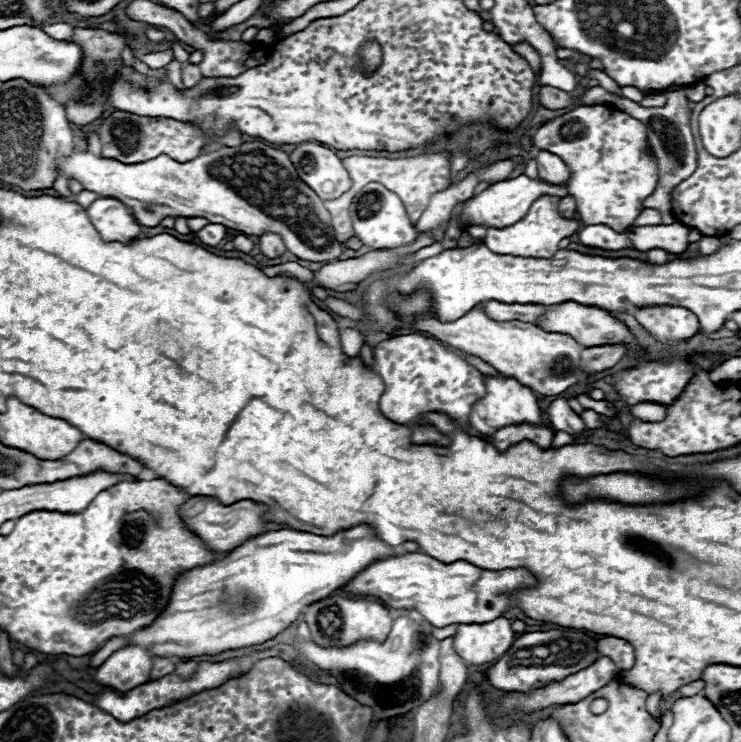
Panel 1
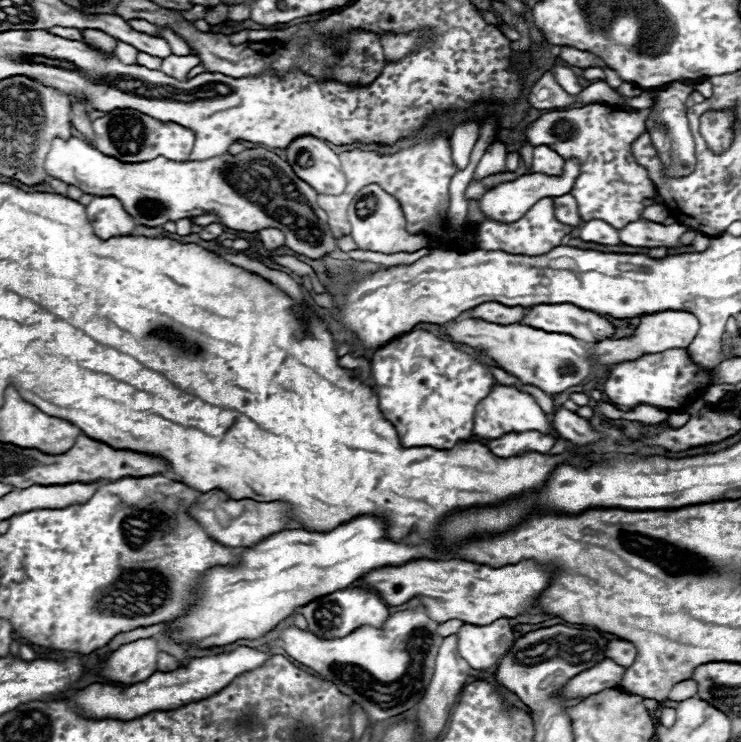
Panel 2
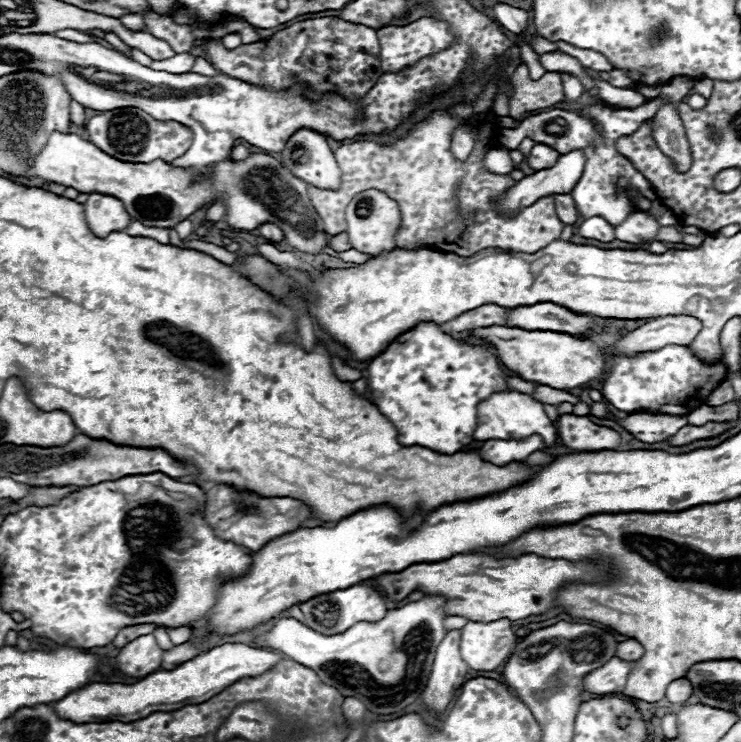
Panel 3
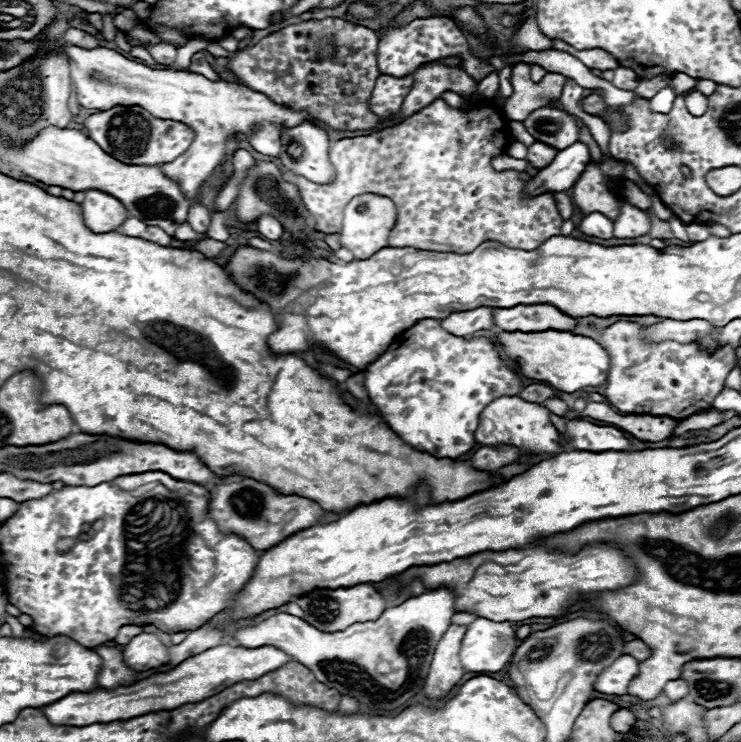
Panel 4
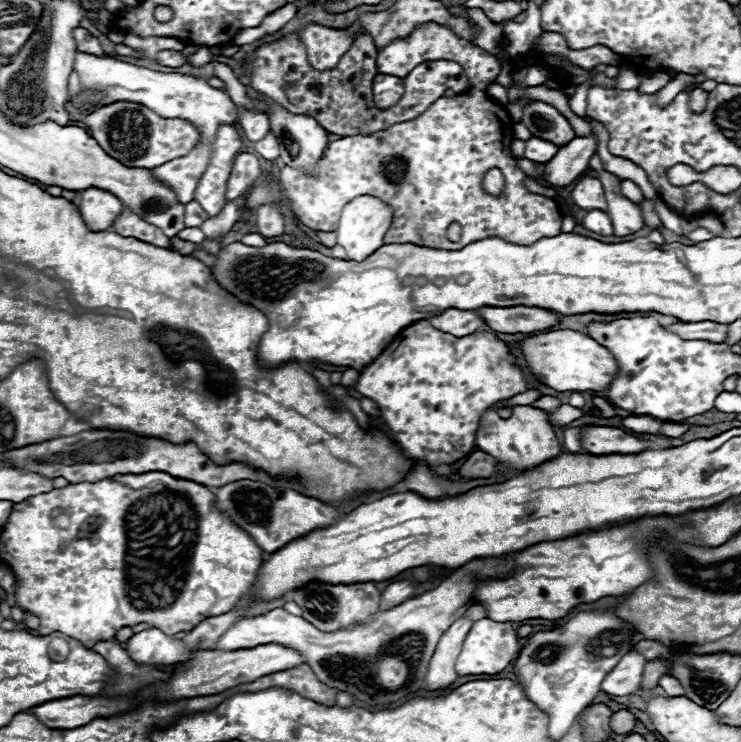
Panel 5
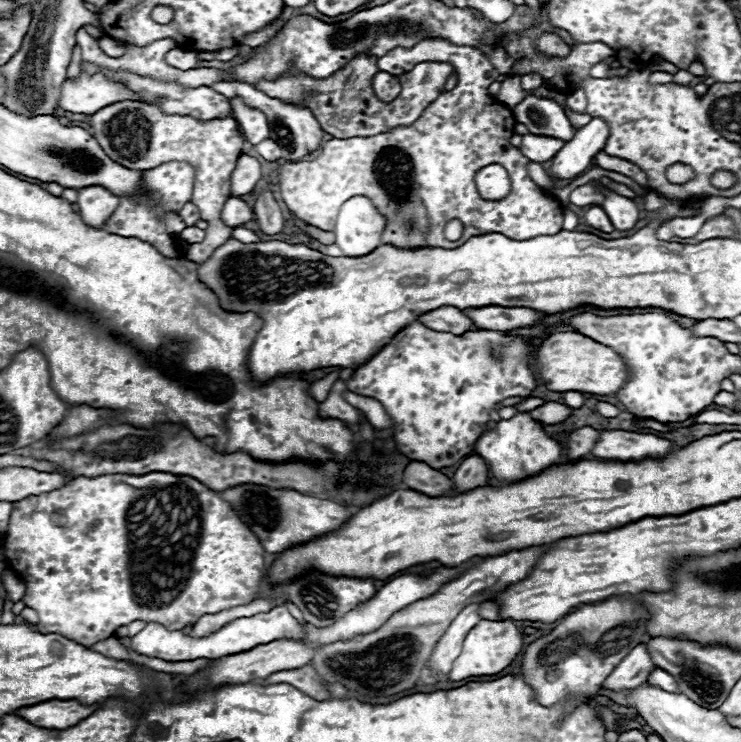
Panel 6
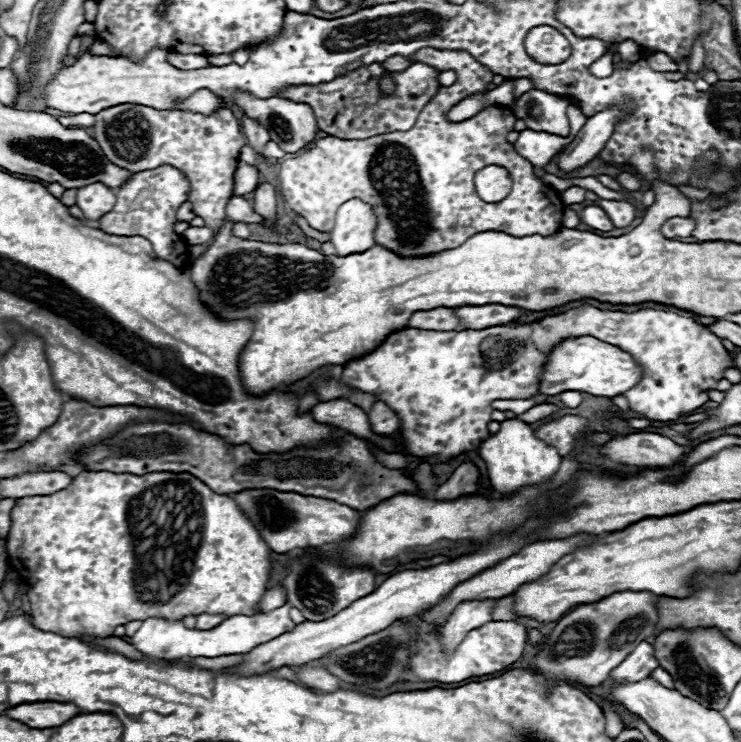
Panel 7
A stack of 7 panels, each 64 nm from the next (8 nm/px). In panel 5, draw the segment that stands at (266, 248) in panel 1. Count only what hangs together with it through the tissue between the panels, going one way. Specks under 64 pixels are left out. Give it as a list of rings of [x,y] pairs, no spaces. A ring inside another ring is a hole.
[[[272,204],[258,206],[258,210],[256,210],[256,226],[258,226],[258,232],[264,238],[284,234],[284,218],[282,218],[280,210],[276,206],[272,206]]]

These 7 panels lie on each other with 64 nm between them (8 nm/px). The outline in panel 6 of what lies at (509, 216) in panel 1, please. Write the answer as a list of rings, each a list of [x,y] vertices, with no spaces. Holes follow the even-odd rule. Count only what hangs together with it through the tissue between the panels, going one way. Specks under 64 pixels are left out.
[[[592,118],[586,126],[582,126],[570,142],[562,146],[562,150],[552,158],[550,176],[554,178],[574,178],[582,170],[590,166],[594,156],[604,148],[608,140],[610,128],[604,118]]]

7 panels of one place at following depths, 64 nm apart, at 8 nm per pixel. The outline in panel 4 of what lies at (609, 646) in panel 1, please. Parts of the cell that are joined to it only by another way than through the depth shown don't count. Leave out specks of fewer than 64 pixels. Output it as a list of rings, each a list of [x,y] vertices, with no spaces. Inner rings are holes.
[[[632,640],[632,642],[628,642],[624,646],[624,654],[630,654],[630,656],[634,656],[638,660],[646,660],[652,654],[652,650],[642,640]]]

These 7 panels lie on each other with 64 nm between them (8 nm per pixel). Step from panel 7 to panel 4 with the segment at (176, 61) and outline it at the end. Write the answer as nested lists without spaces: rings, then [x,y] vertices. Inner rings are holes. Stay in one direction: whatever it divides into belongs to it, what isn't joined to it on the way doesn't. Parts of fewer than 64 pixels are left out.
[[[156,44],[156,46],[148,48],[148,50],[150,50],[152,58],[158,64],[166,64],[166,66],[174,64],[174,46],[170,46],[170,44]]]

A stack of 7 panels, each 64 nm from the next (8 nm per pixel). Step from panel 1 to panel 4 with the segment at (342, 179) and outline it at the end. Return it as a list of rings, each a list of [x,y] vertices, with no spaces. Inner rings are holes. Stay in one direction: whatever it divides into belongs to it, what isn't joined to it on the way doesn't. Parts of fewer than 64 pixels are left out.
[[[312,122],[294,128],[282,128],[282,164],[318,184],[330,182],[334,170],[328,162],[328,132]]]

